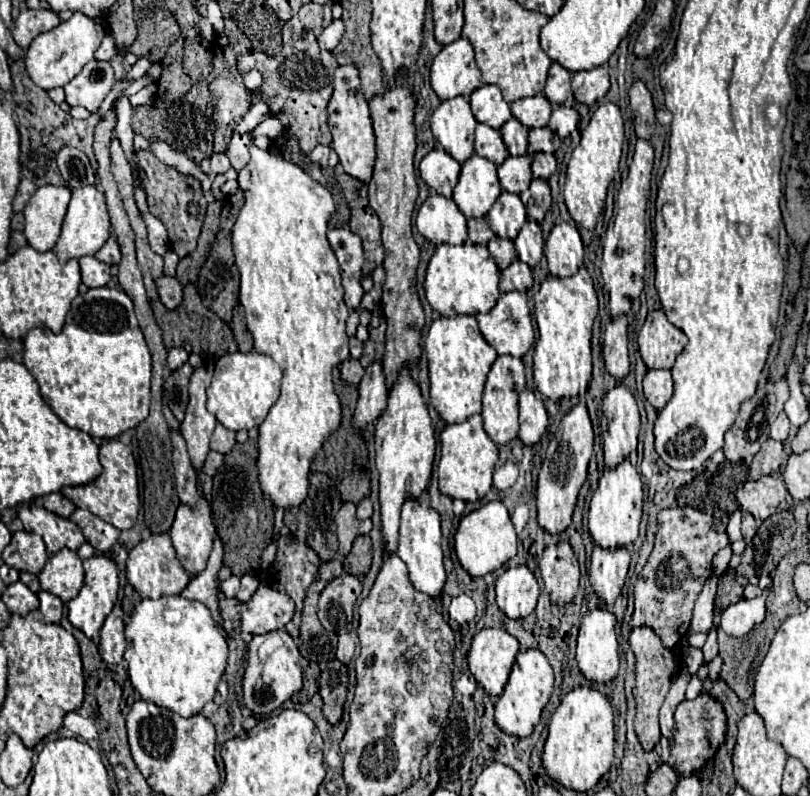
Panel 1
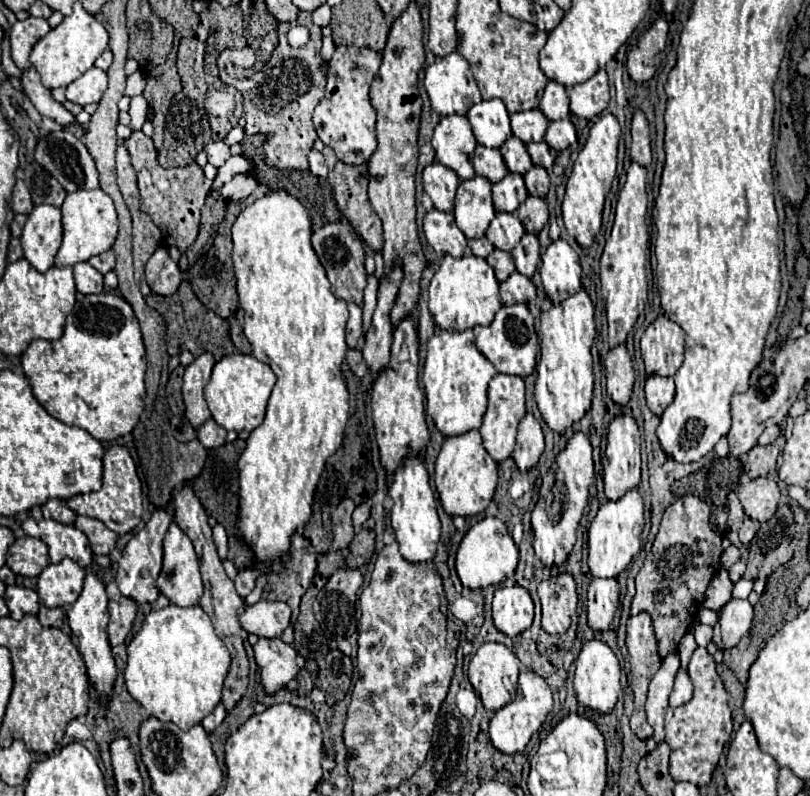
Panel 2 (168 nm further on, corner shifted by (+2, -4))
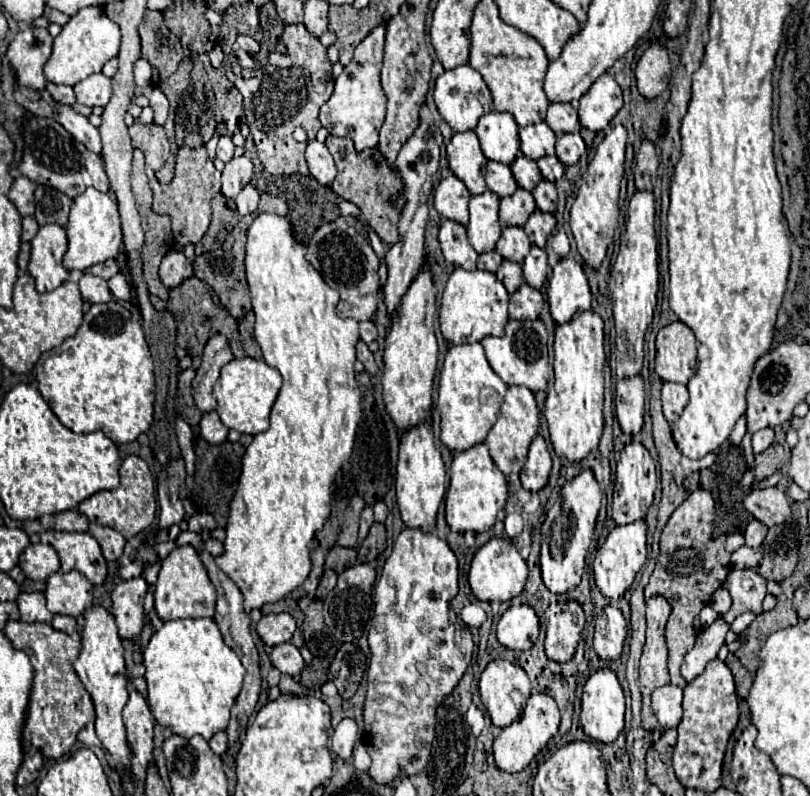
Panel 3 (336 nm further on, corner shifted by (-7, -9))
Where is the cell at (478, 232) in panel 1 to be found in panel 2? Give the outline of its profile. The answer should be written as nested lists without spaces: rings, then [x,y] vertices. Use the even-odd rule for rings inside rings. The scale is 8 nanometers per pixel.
[[[479,238],[479,240],[469,240],[469,252],[473,256],[479,256],[479,258],[487,258],[491,252],[493,252],[493,244],[487,240],[487,238]]]

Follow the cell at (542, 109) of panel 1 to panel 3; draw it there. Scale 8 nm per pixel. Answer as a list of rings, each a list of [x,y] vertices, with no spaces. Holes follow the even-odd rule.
[[[546,121],[532,123],[520,129],[520,151],[530,159],[540,159],[544,155],[554,155],[556,135],[546,125]]]

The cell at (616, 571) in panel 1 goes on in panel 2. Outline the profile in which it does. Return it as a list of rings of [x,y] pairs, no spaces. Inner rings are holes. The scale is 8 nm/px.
[[[593,578],[589,584],[587,624],[591,630],[605,632],[619,608],[619,586],[615,578]]]

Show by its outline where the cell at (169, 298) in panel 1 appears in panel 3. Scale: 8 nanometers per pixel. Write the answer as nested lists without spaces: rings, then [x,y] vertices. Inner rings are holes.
[[[170,249],[162,263],[160,263],[160,279],[162,279],[162,285],[166,289],[174,289],[178,287],[182,281],[190,279],[194,273],[192,273],[192,263],[184,257],[182,251],[176,251],[176,249]]]

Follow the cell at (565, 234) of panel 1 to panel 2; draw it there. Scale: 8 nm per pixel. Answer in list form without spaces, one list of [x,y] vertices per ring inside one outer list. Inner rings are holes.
[[[555,240],[543,254],[541,280],[547,298],[557,304],[581,290],[579,256],[565,240]]]

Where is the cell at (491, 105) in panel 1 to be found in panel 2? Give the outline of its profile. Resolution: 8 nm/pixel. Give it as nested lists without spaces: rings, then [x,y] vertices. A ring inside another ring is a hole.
[[[499,98],[483,100],[483,102],[475,104],[467,112],[467,118],[471,122],[477,144],[481,144],[481,146],[501,148],[503,142],[511,136],[509,112]]]

